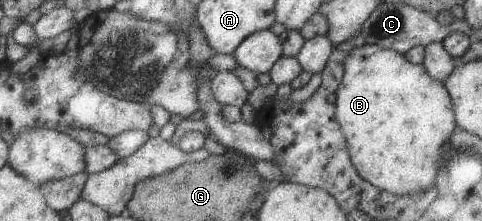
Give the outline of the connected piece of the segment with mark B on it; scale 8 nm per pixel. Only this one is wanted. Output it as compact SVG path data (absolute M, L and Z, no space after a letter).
M358 43L346 53L343 76L335 91L335 118L354 169L374 187L397 196L429 190L440 169L440 145L457 128L451 99L443 83L431 78L422 64L411 64L403 54L374 44Z

